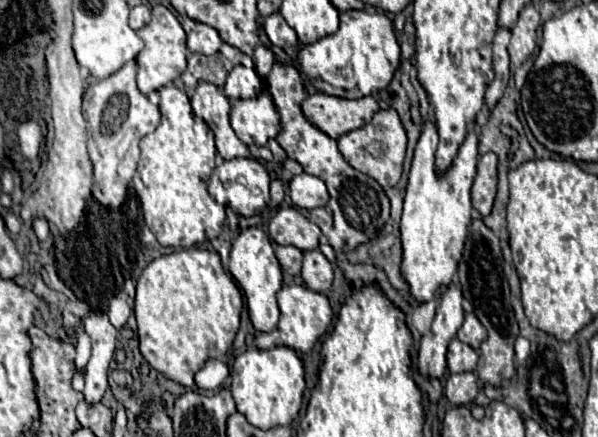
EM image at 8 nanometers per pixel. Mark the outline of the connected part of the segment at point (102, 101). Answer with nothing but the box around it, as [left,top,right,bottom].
[86,62,160,208]

